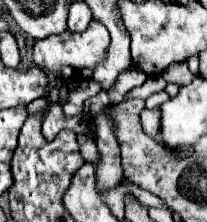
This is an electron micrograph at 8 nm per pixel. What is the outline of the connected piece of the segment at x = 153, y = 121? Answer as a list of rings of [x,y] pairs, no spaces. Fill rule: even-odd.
[[[154,108],[154,110],[144,110],[142,112],[142,126],[144,126],[144,132],[152,138],[160,136],[160,110]]]

